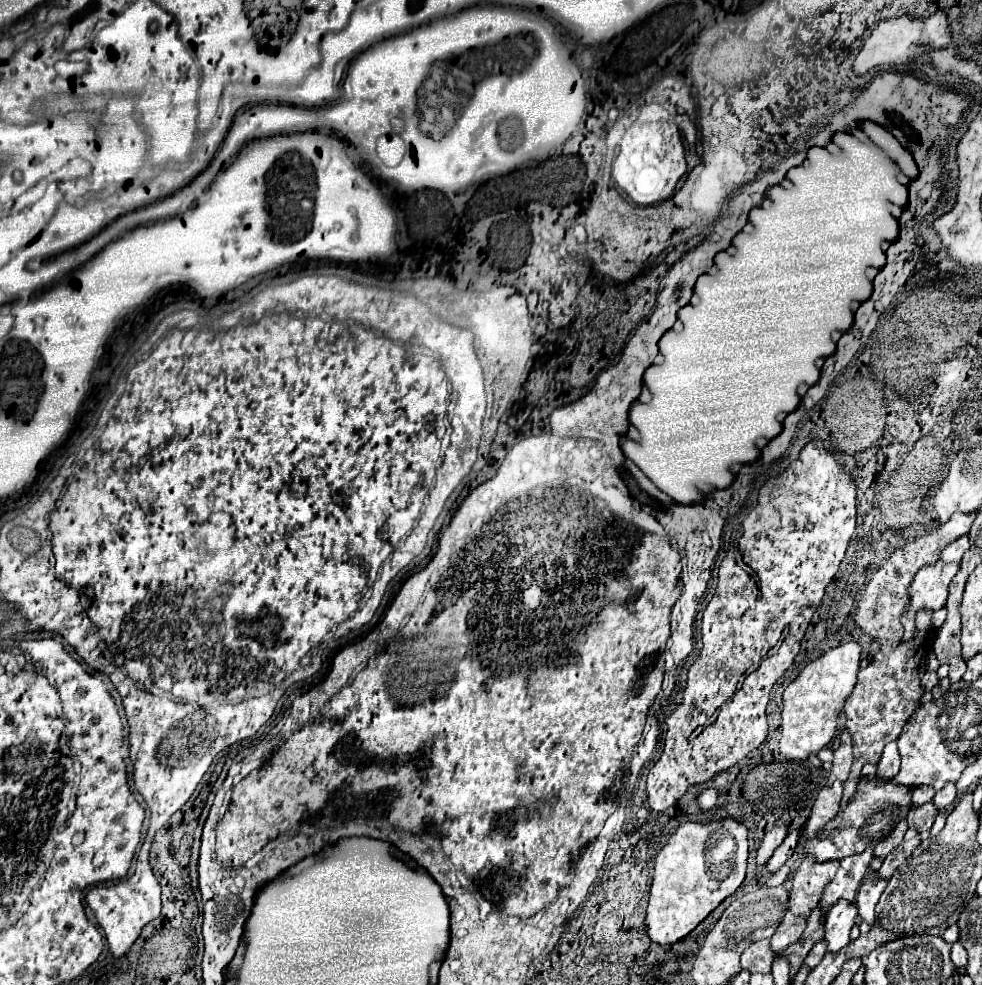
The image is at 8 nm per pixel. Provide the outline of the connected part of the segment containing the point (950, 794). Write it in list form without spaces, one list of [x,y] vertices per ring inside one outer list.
[[[954,783],[952,785],[946,785],[944,789],[940,789],[936,795],[934,795],[934,799],[932,799],[932,803],[934,803],[934,807],[936,809],[940,809],[940,807],[946,807],[946,805],[950,805],[954,799],[956,799],[956,787],[954,787]]]

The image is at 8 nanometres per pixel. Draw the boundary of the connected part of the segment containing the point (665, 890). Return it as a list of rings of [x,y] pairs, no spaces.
[[[734,819],[682,823],[658,853],[648,901],[646,929],[652,941],[666,945],[684,939],[726,897],[728,875],[746,875],[748,829]]]

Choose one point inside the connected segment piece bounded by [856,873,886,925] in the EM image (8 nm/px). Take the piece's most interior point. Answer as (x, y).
(871, 889)

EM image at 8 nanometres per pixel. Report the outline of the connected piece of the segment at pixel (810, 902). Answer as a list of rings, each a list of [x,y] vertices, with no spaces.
[[[808,855],[792,879],[792,893],[788,899],[788,909],[794,915],[808,917],[810,911],[818,905],[824,887],[830,883],[838,869],[838,861],[816,861],[816,857]]]

